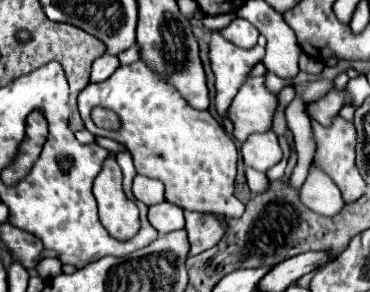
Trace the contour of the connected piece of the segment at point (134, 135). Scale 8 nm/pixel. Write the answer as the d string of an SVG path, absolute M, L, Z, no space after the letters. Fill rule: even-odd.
M136 61L118 67L106 81L90 83L78 95L78 111L88 131L130 147L137 173L160 179L166 185L166 201L188 211L216 213L228 221L244 213L244 205L234 197L236 147L232 137L208 111L190 107L176 87L156 75L146 63ZM98 105L120 115L120 131L104 131L92 123L90 111Z

